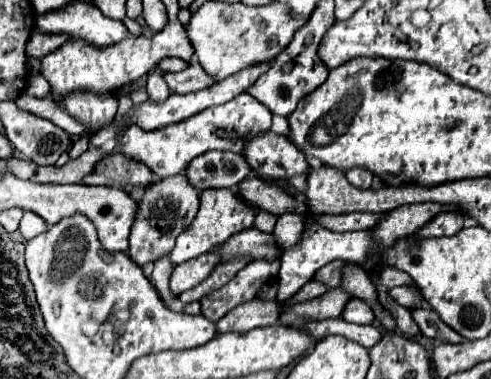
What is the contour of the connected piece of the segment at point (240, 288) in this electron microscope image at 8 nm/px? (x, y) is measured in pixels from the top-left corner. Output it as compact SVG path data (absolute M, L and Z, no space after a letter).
M279 258L275 262L269 262L269 260L249 262L243 270L239 270L235 274L235 278L231 282L227 282L223 288L207 294L201 300L203 316L211 322L217 322L221 316L225 316L235 306L239 306L247 300L253 300L259 286L269 280L275 280L277 272L279 272Z

